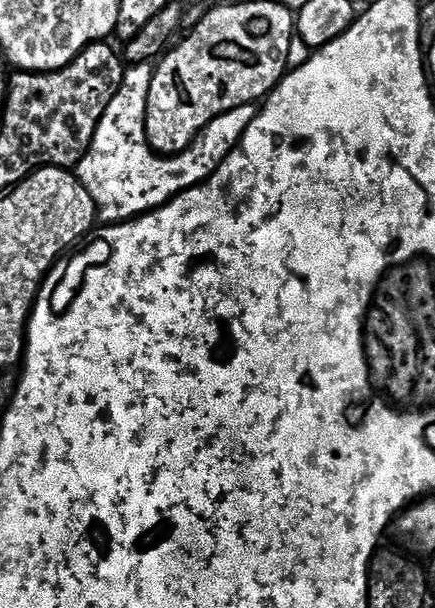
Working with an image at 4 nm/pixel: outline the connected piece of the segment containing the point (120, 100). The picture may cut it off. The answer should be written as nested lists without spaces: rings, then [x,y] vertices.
[[[149,63],[131,64],[123,71],[122,85],[116,90],[112,102],[108,102],[108,110],[104,110],[104,118],[100,118],[88,150],[76,165],[79,182],[84,186],[84,190],[88,190],[88,194],[92,194],[97,219],[106,226],[122,224],[126,220],[143,216],[145,212],[153,212],[155,208],[163,208],[175,196],[209,180],[210,175],[221,166],[224,158],[228,158],[230,151],[240,142],[240,138],[244,138],[244,130],[248,130],[248,126],[252,126],[252,122],[258,117],[258,104],[236,106],[236,110],[228,110],[220,114],[220,118],[208,122],[205,130],[184,151],[177,152],[174,156],[163,156],[150,147],[146,137],[148,90],[152,86],[154,70],[155,65]]]

